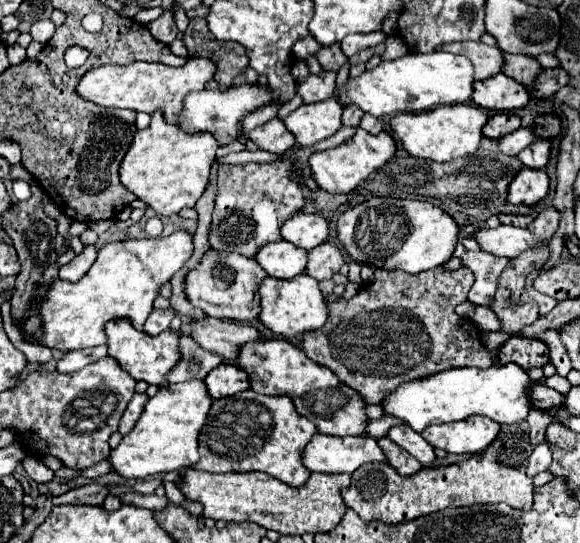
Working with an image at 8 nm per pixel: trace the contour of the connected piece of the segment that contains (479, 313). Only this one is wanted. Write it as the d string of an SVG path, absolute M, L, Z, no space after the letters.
M477 306L475 310L475 316L473 316L473 322L477 324L479 330L497 330L497 316L489 316L489 308L487 306Z

